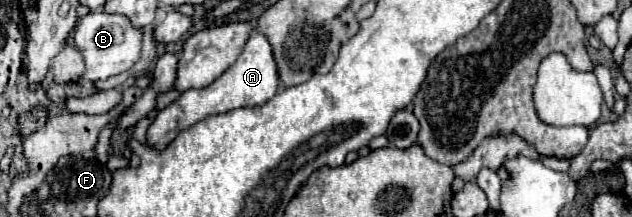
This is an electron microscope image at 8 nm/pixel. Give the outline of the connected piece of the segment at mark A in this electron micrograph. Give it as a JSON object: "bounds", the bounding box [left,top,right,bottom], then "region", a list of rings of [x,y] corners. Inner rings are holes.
{"bounds":[147,31,279,149],"region":[[[253,31],[253,35],[249,37],[249,41],[247,41],[243,53],[239,55],[239,59],[221,77],[217,77],[205,89],[185,91],[175,103],[171,103],[163,111],[159,111],[159,115],[155,117],[155,123],[147,131],[147,141],[149,141],[147,145],[163,149],[165,145],[169,145],[177,137],[179,127],[189,129],[193,123],[197,123],[197,121],[201,121],[209,115],[215,115],[215,113],[225,113],[225,111],[239,109],[239,107],[263,105],[277,91],[279,91],[279,71],[277,71],[277,63],[275,63],[275,57],[273,57],[271,43],[265,35]]]}

